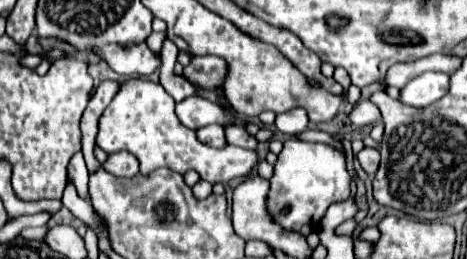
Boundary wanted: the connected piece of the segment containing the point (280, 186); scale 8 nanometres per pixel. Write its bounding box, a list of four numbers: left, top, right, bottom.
[268,138,350,236]

